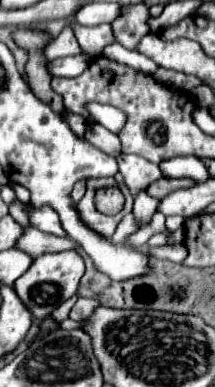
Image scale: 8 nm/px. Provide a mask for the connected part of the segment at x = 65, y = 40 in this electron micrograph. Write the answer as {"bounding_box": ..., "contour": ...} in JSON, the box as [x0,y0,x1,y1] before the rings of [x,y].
{"bounding_box":[44,26,82,60],"contour":[[[66,26],[58,38],[54,38],[46,50],[44,50],[46,58],[54,60],[54,58],[62,58],[62,56],[74,56],[74,54],[82,54],[80,44],[76,42],[76,36],[72,32],[72,26]]]}

